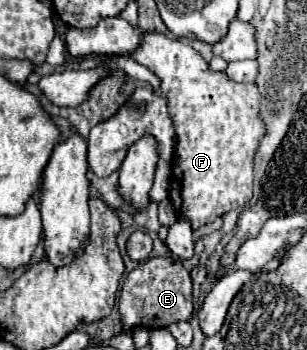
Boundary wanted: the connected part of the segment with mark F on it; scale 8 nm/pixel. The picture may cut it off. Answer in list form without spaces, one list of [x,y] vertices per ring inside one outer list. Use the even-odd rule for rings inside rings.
[[[148,31],[138,45],[138,51],[132,55],[134,61],[148,67],[162,79],[160,93],[168,101],[170,119],[176,129],[176,147],[174,147],[174,165],[172,165],[172,183],[170,183],[170,201],[176,213],[182,213],[190,219],[192,229],[212,223],[224,213],[246,207],[252,199],[252,165],[254,153],[260,137],[264,135],[264,121],[258,117],[260,95],[256,95],[254,83],[234,83],[226,73],[212,71],[208,63],[196,53],[190,45],[184,45],[176,39],[170,39],[158,31]]]

